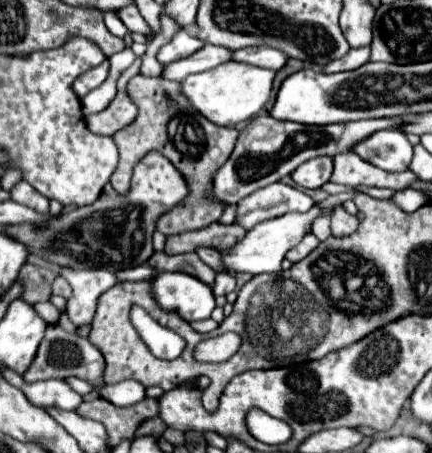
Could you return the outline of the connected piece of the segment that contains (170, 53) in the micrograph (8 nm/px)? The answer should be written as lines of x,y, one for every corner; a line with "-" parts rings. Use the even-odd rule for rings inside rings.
181,29
181,31
177,31
177,35
159,51
157,59
167,65
167,63
171,63
171,61
177,61
177,59
183,59
183,57
193,55
193,53
199,51
203,45
205,45
205,43
203,43
201,39
193,37
193,35
187,33
185,29

